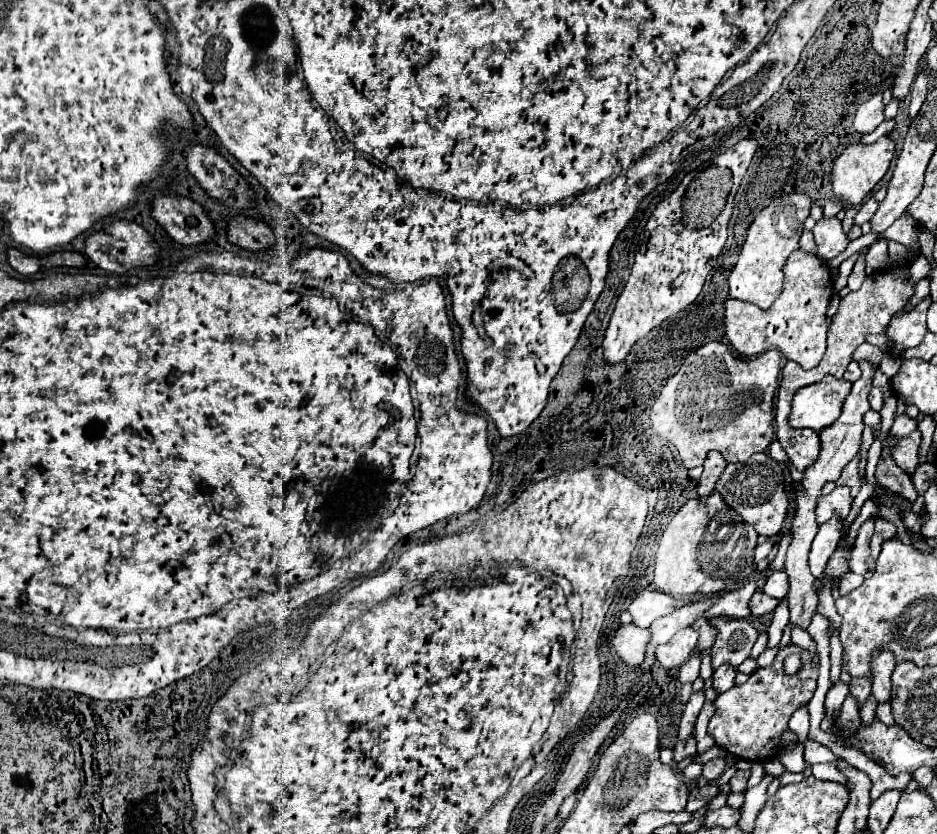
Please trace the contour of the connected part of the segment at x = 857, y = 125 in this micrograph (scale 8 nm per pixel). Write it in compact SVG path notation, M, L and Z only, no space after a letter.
M882 94L872 96L866 100L862 106L858 106L856 116L854 116L854 130L858 134L868 134L876 130L876 126L884 120L884 104L882 104Z

